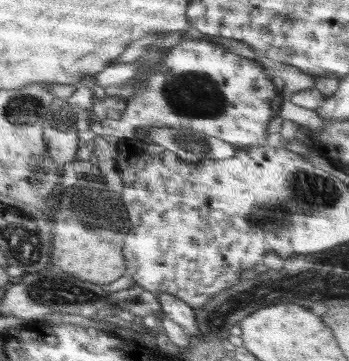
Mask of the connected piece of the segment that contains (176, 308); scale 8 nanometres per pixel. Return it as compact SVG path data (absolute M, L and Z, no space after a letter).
M162 292L156 293L156 297L162 305L164 317L176 322L189 337L198 337L201 334L199 325L196 323L196 313L189 304L176 296Z

